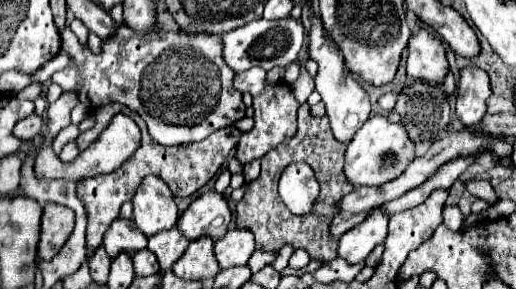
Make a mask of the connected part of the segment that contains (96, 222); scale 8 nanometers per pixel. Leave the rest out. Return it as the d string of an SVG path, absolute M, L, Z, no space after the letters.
M110 102L110 104L104 104L104 106L96 106L90 110L90 116L96 118L96 124L86 130L84 134L80 134L76 138L76 146L80 152L84 152L90 142L94 142L100 132L108 126L110 118L116 114L116 112L124 112L128 114L142 130L142 146L138 148L138 156L132 156L128 158L118 170L114 170L112 174L100 174L100 176L94 176L94 178L82 178L78 182L78 194L80 198L84 200L86 204L86 212L88 212L88 232L86 232L86 242L88 242L88 254L92 254L92 250L96 250L100 244L102 244L102 236L104 232L108 230L110 222L118 218L120 214L120 206L124 202L128 202L134 194L136 194L136 188L140 186L140 182L148 176L148 174L156 174L160 176L168 188L172 190L174 196L180 196L180 198L186 198L190 194L194 194L196 190L200 190L218 170L220 166L226 162L230 150L240 142L242 138L242 130L234 128L234 126L226 126L224 130L216 130L216 134L210 134L206 140L200 140L200 142L192 142L192 144L180 144L180 146L160 146L158 142L152 140L152 136L148 134L146 130L146 124L144 120L134 112L130 110L128 106L120 106L118 102Z

